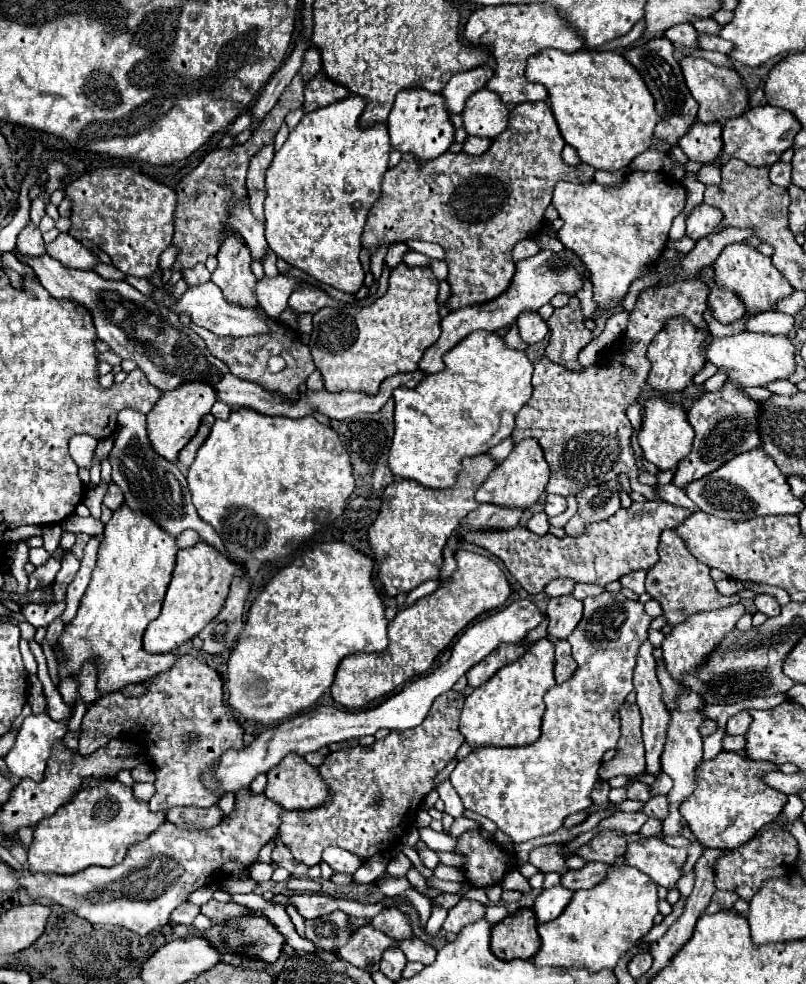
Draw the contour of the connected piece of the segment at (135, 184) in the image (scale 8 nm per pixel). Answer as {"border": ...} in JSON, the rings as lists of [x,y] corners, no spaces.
{"border":[[[115,167],[83,173],[67,185],[65,195],[73,201],[71,235],[97,243],[125,275],[148,278],[159,269],[159,255],[173,239],[177,195],[171,187],[129,167]]]}

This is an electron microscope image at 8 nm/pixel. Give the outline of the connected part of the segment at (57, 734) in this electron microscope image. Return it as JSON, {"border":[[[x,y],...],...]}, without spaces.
{"border":[[[47,713],[31,715],[23,721],[15,747],[5,755],[11,775],[41,781],[45,775],[51,745],[67,733],[67,725],[53,721]]]}

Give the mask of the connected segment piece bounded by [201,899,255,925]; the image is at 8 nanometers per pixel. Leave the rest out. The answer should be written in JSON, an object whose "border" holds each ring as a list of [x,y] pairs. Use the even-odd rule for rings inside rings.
{"border":[[[215,899],[205,903],[201,907],[201,913],[207,915],[213,921],[213,925],[221,925],[221,923],[225,923],[229,919],[239,917],[239,915],[255,915],[255,911],[251,911],[251,909],[243,907],[243,905],[237,905],[237,903],[217,903]]]}

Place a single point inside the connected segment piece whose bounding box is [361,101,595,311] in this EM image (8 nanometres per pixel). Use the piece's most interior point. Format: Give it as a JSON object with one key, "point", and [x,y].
{"point":[477,207]}

